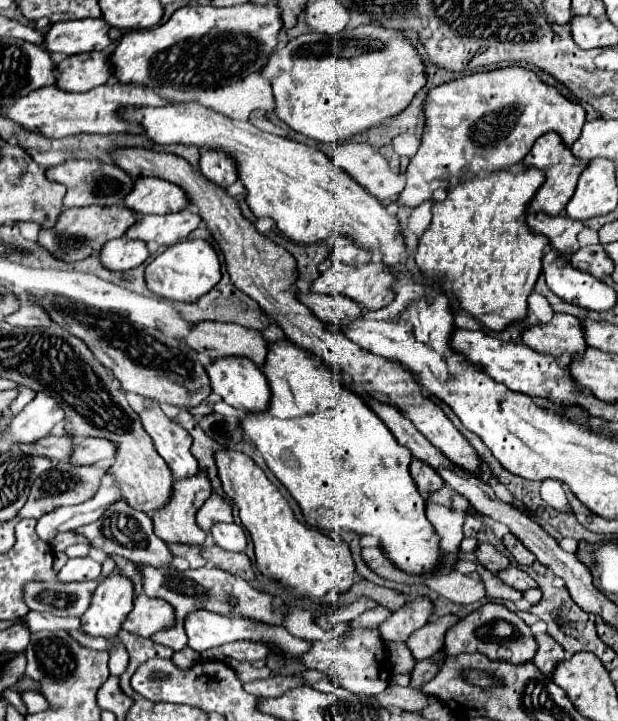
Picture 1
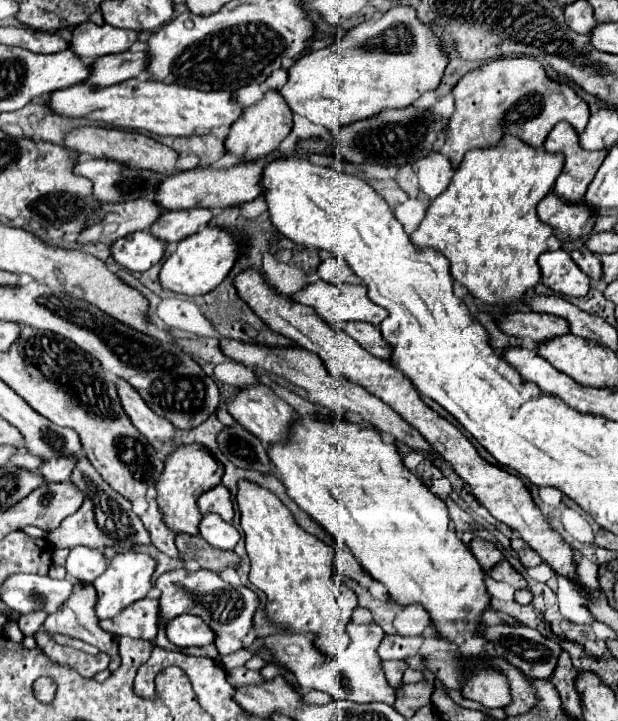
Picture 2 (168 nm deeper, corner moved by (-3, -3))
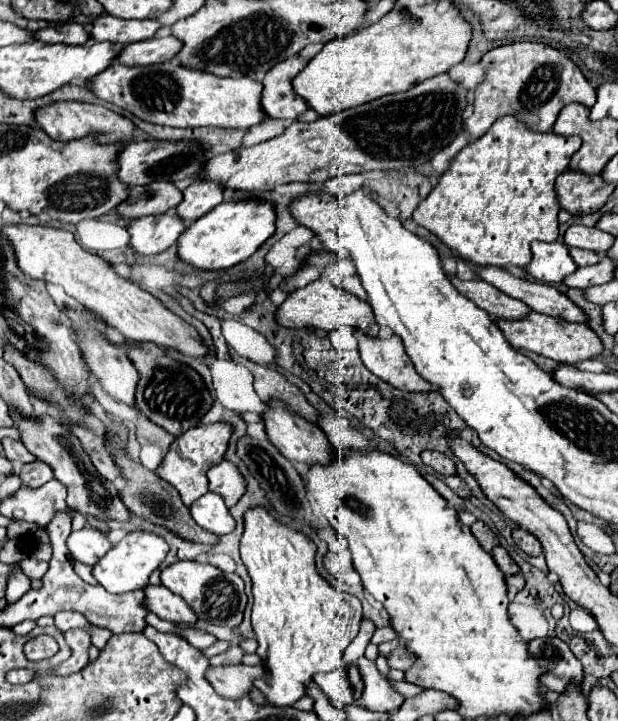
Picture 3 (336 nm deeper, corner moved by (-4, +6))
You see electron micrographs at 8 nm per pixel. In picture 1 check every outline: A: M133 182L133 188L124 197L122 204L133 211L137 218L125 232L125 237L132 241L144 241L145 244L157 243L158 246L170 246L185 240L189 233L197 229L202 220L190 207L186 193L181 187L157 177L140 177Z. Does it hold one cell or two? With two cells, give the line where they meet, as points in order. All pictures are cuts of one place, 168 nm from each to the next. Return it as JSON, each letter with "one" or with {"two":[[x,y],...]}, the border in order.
{"A":{"two":[[189,207],[182,208],[176,212],[143,214],[137,217]]}}

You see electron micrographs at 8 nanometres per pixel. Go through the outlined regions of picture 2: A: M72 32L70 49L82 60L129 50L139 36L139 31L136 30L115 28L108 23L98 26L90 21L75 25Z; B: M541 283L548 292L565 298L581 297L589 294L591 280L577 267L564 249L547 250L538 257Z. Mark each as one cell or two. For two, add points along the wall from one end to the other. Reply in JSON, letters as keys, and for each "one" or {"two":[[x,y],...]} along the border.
{"A":"one","B":"one"}

